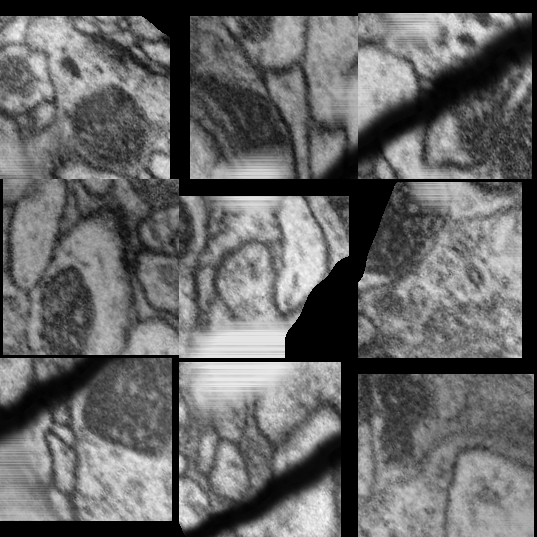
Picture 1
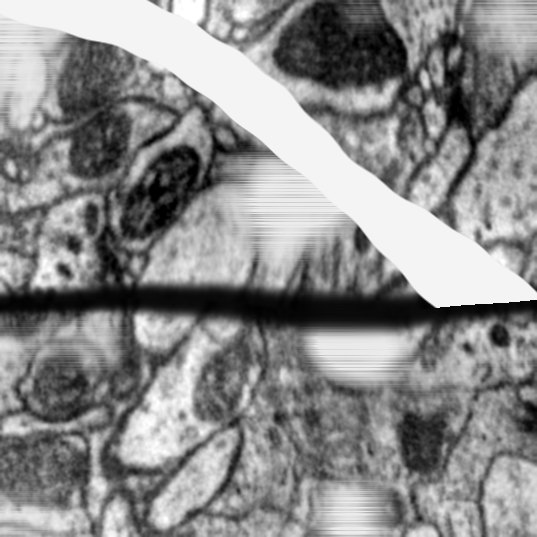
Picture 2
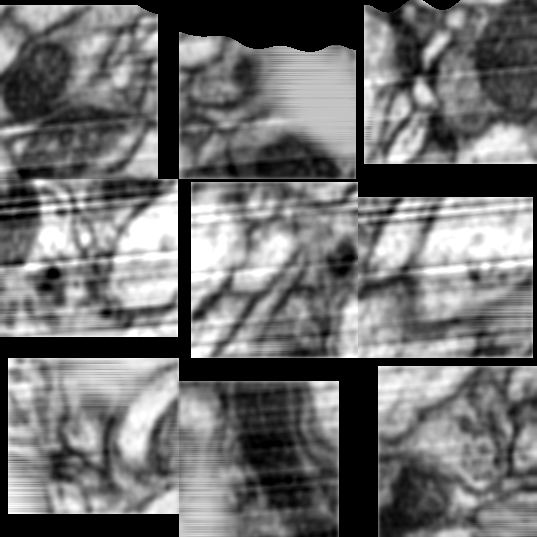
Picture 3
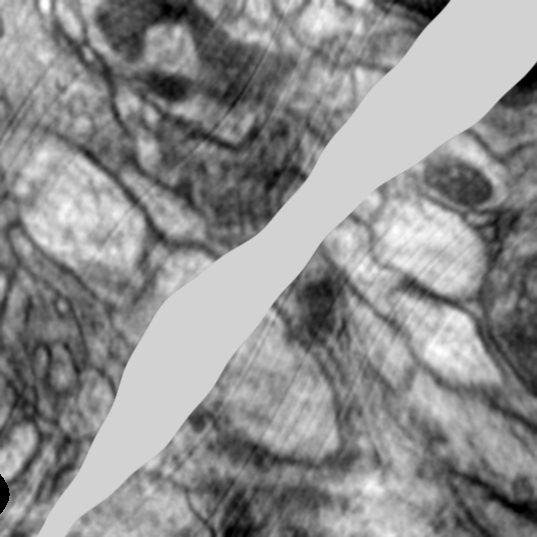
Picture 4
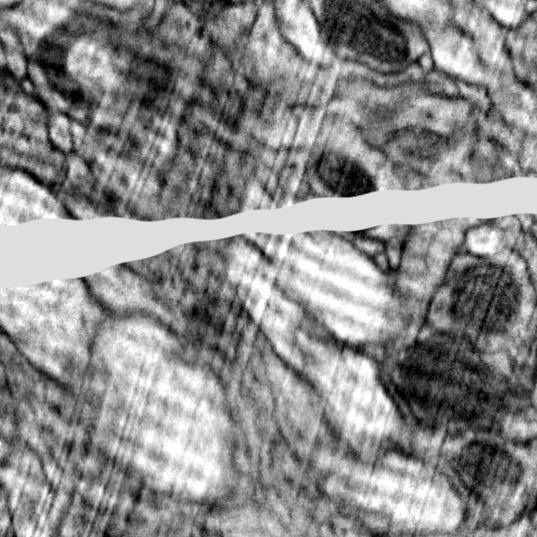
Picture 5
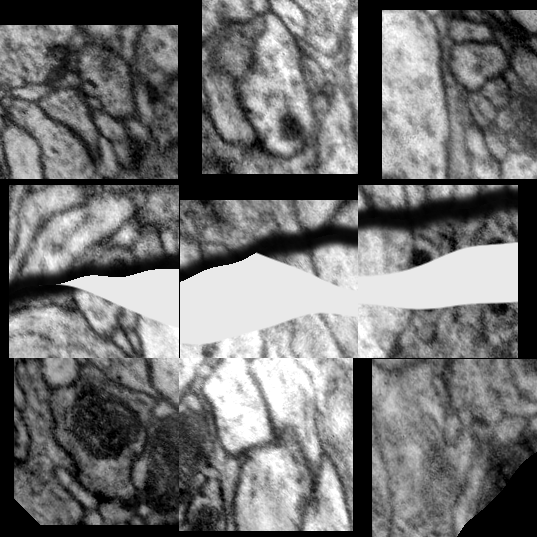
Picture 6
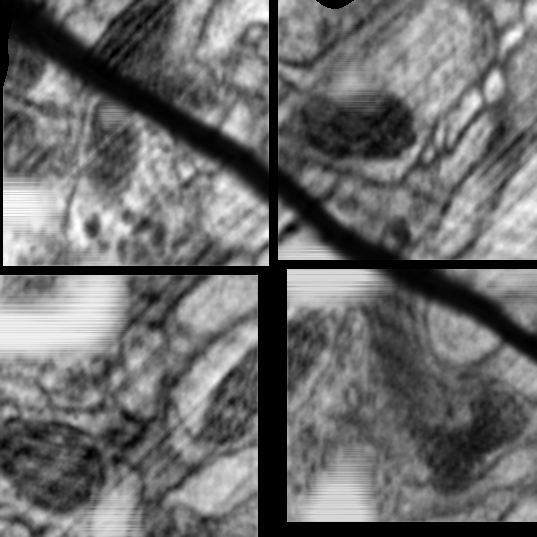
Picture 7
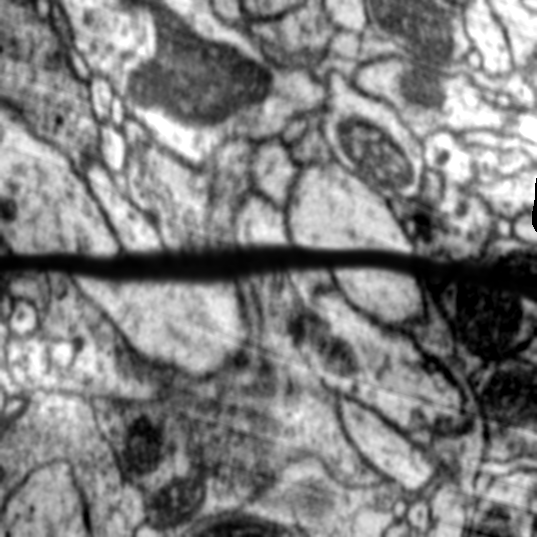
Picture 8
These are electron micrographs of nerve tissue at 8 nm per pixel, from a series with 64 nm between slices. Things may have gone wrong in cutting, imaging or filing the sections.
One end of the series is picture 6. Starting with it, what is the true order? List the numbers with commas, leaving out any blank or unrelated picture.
6, 5, 4, 8, 2, 1, 7, 3

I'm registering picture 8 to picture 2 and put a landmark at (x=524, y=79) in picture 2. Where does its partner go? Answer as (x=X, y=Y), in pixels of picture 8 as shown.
(x=11, y=98)

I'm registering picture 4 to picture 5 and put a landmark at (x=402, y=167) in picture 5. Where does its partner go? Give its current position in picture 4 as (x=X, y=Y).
(x=524, y=178)

